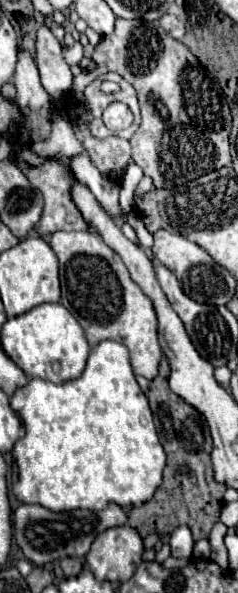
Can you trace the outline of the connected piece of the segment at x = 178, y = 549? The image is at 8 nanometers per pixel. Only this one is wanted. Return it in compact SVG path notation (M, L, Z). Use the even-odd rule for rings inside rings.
M179 526L169 540L169 548L171 548L171 556L173 558L191 558L193 552L193 538L191 538L191 530L187 526Z

